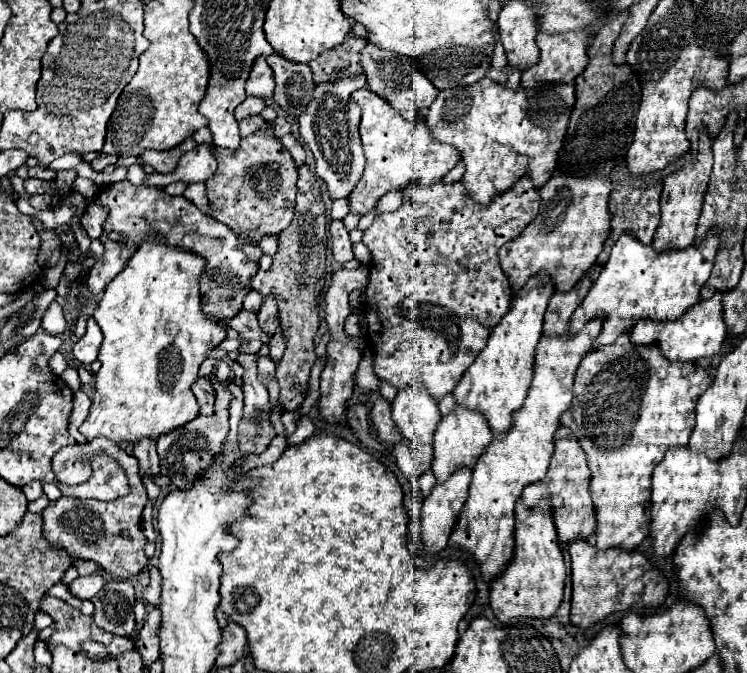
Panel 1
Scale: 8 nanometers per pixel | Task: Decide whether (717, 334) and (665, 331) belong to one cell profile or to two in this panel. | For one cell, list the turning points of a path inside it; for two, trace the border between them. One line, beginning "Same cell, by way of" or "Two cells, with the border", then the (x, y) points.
Same cell, by way of (692, 330), (683, 334), (667, 330)

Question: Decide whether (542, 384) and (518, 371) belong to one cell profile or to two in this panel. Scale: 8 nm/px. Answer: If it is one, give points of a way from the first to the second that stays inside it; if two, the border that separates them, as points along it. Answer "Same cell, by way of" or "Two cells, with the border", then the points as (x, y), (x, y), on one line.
Two cells, with the border (494, 439), (503, 437), (513, 427), (513, 414), (523, 407), (532, 382), (532, 365), (535, 361), (535, 350), (542, 335)

